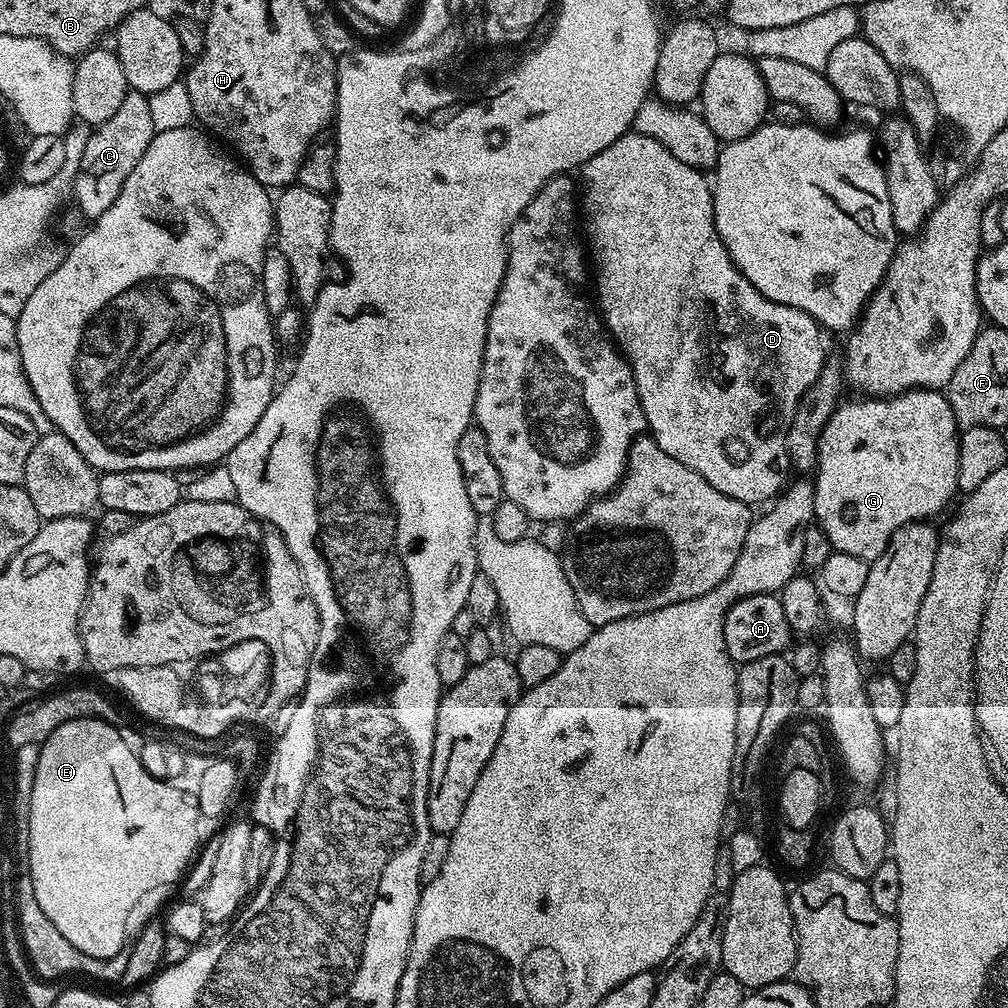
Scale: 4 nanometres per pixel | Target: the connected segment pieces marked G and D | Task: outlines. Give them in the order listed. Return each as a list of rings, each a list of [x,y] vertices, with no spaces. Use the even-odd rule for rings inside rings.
[[[911,388],[909,392],[901,392],[899,396],[887,398],[856,398],[853,404],[841,403],[836,413],[826,422],[820,435],[820,453],[816,459],[818,467],[814,472],[816,493],[814,494],[814,520],[819,528],[824,531],[826,538],[832,543],[835,551],[850,554],[854,558],[862,558],[869,562],[877,560],[886,550],[890,538],[902,526],[927,521],[928,516],[936,516],[952,500],[952,495],[958,492],[958,446],[960,445],[960,432],[954,418],[954,410],[950,406],[947,395],[934,388]]]
[[[630,130],[622,138],[618,138],[618,142],[614,142],[610,146],[606,146],[606,150],[602,150],[602,154],[594,154],[594,158],[590,158],[590,162],[585,164],[582,169],[584,175],[584,188],[582,184],[582,212],[588,215],[588,221],[583,221],[582,228],[588,231],[588,240],[592,243],[592,252],[590,248],[590,260],[596,263],[596,276],[594,272],[594,284],[596,280],[596,296],[598,301],[599,311],[602,313],[605,329],[610,333],[613,341],[618,345],[623,357],[627,360],[632,368],[632,377],[634,378],[634,386],[638,390],[638,398],[640,405],[644,411],[644,422],[647,431],[650,433],[654,442],[658,442],[658,446],[662,446],[662,450],[666,450],[666,454],[670,454],[670,458],[678,458],[678,462],[682,462],[682,466],[690,466],[690,470],[694,470],[698,474],[702,474],[702,478],[706,478],[706,482],[710,482],[710,486],[714,486],[718,490],[722,490],[722,494],[730,494],[730,498],[738,498],[742,502],[746,502],[750,506],[756,506],[758,502],[766,500],[771,501],[781,489],[785,487],[786,481],[790,476],[790,465],[788,463],[788,451],[786,450],[786,430],[788,423],[792,421],[792,415],[796,409],[797,404],[806,394],[806,390],[818,378],[818,374],[825,371],[826,364],[824,364],[824,336],[816,319],[810,314],[806,314],[797,308],[790,306],[782,306],[778,302],[774,302],[770,298],[766,298],[750,283],[747,278],[734,266],[734,262],[730,258],[730,254],[726,250],[726,246],[722,242],[722,238],[716,229],[714,223],[714,202],[712,201],[712,190],[710,187],[710,180],[701,169],[691,168],[686,166],[686,162],[678,162],[678,158],[674,158],[674,154],[670,154],[670,150],[666,146],[662,146],[662,142],[658,142],[654,138],[650,138],[647,132],[638,132]]]

